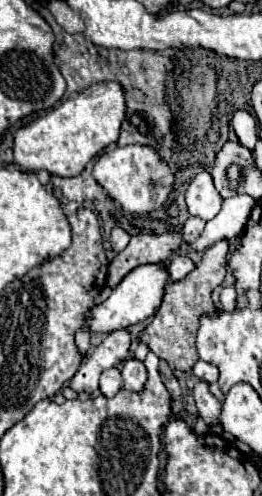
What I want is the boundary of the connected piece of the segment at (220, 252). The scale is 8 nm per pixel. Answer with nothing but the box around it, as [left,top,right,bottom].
[145,239,229,371]

